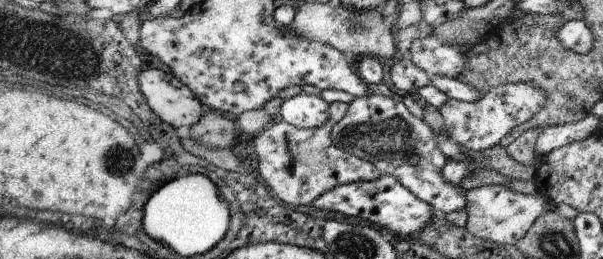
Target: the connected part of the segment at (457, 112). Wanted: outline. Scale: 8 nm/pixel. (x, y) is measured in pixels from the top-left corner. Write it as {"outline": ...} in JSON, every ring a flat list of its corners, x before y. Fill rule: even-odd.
{"outline":[[518,82,500,84,475,102,448,99,439,112,444,118,449,138,453,142,466,150,481,152,496,145,512,128,542,111,548,101,549,97,544,87,536,87,532,82]]}

